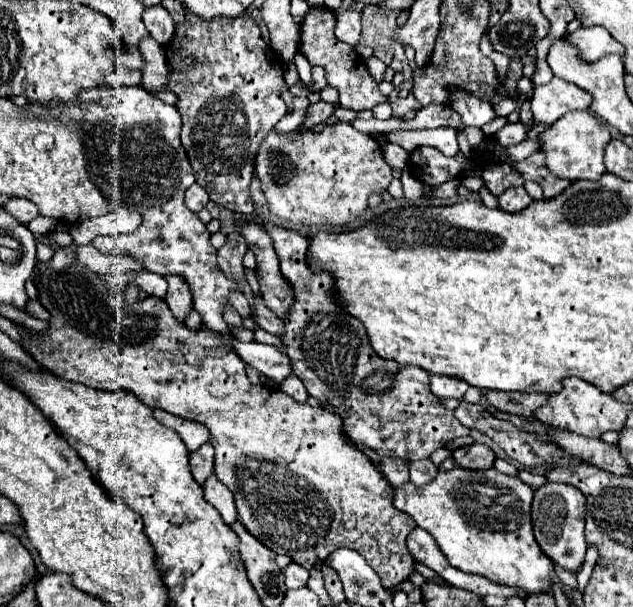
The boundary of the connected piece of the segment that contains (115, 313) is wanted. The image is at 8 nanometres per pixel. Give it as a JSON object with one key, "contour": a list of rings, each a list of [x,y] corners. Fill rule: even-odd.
{"contour":[[[116,208],[104,216],[92,218],[92,220],[84,220],[78,224],[72,224],[72,238],[74,242],[66,248],[58,248],[54,252],[54,256],[48,262],[36,262],[34,268],[34,284],[38,288],[38,300],[40,304],[50,312],[50,326],[44,332],[30,332],[30,330],[22,330],[22,346],[24,350],[38,362],[42,364],[42,368],[60,374],[60,378],[72,380],[72,382],[80,382],[98,390],[112,390],[112,392],[132,392],[140,402],[144,402],[150,408],[160,408],[164,412],[170,412],[174,416],[186,418],[186,420],[194,420],[204,424],[210,430],[210,444],[214,446],[216,454],[214,454],[214,474],[218,476],[218,480],[230,488],[230,492],[234,494],[234,502],[236,502],[236,510],[238,510],[238,520],[242,522],[242,526],[254,536],[258,538],[266,548],[270,548],[276,554],[286,554],[292,558],[292,562],[304,566],[306,570],[312,570],[318,562],[324,562],[328,558],[328,554],[332,554],[336,548],[352,548],[356,552],[360,552],[366,562],[376,570],[376,574],[380,576],[384,588],[396,588],[400,582],[404,582],[412,572],[414,572],[414,558],[410,556],[408,548],[406,548],[406,536],[416,528],[416,524],[412,524],[412,520],[408,520],[408,516],[404,516],[404,512],[396,512],[392,508],[392,504],[388,504],[388,480],[376,470],[376,466],[368,460],[368,456],[364,452],[360,452],[358,448],[354,448],[344,432],[342,432],[342,420],[340,416],[328,412],[326,408],[312,408],[308,404],[300,404],[294,398],[290,398],[288,394],[280,392],[280,390],[268,390],[264,386],[254,386],[250,384],[246,372],[244,372],[244,362],[240,360],[240,356],[236,354],[236,350],[226,344],[224,340],[220,340],[218,332],[212,332],[208,326],[200,326],[198,330],[188,330],[184,322],[180,322],[168,308],[164,298],[156,298],[156,296],[148,296],[142,302],[136,304],[128,304],[124,298],[116,296],[108,284],[104,282],[102,276],[98,276],[96,272],[88,270],[86,266],[82,266],[76,260],[76,248],[82,244],[90,244],[96,236],[100,234],[128,234],[132,230],[136,230],[142,222],[142,216],[134,210],[128,208]]]}

